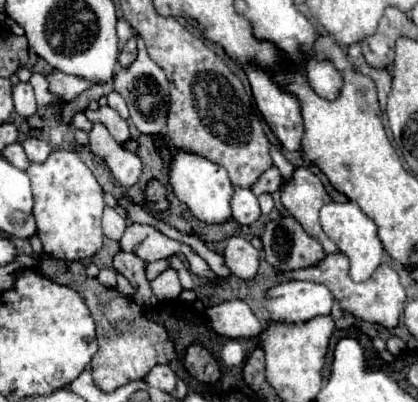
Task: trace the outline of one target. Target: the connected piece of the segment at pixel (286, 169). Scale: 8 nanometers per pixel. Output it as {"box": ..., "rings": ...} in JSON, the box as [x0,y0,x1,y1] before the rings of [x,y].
{"box":[270,146,294,180],"rings":[[[272,146],[272,148],[270,148],[270,156],[272,156],[272,160],[274,160],[274,166],[280,170],[280,174],[288,180],[288,178],[292,176],[294,166],[284,158],[284,154],[280,152],[280,148],[278,148],[278,146]]]}

